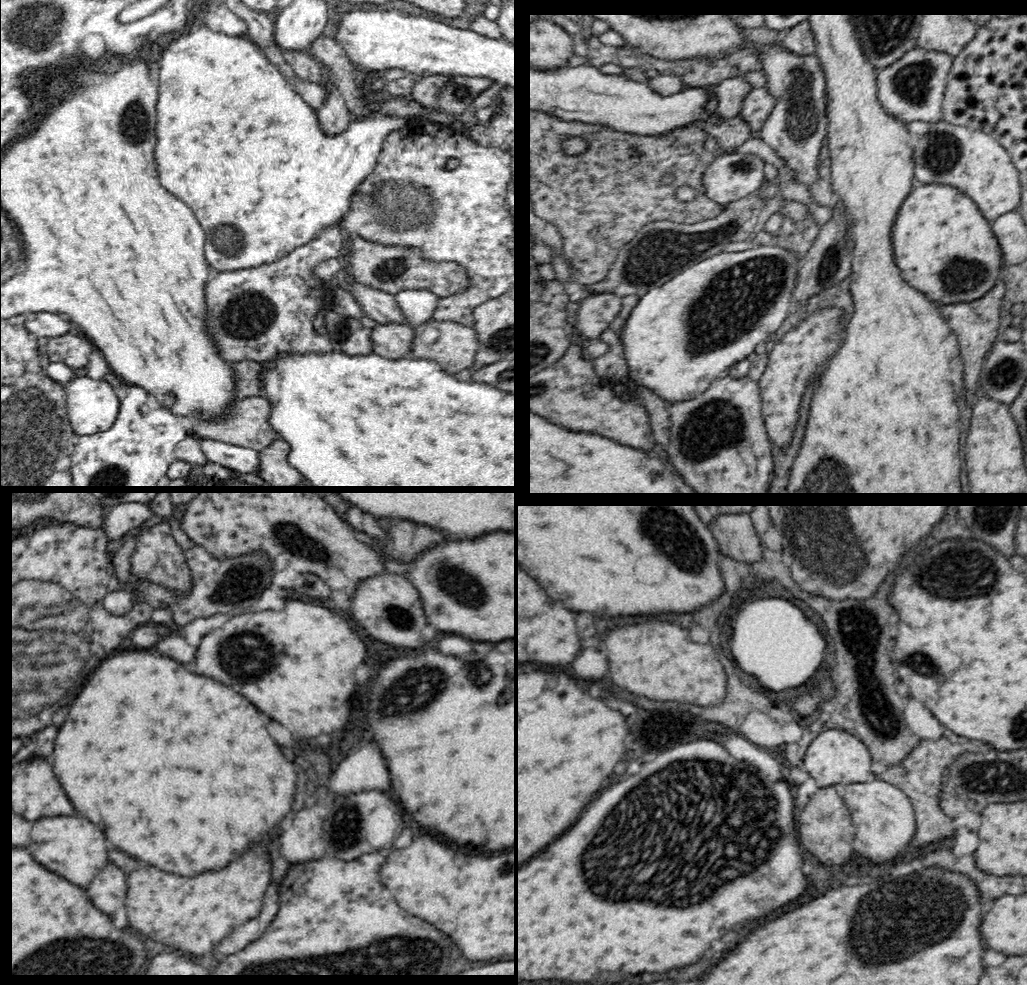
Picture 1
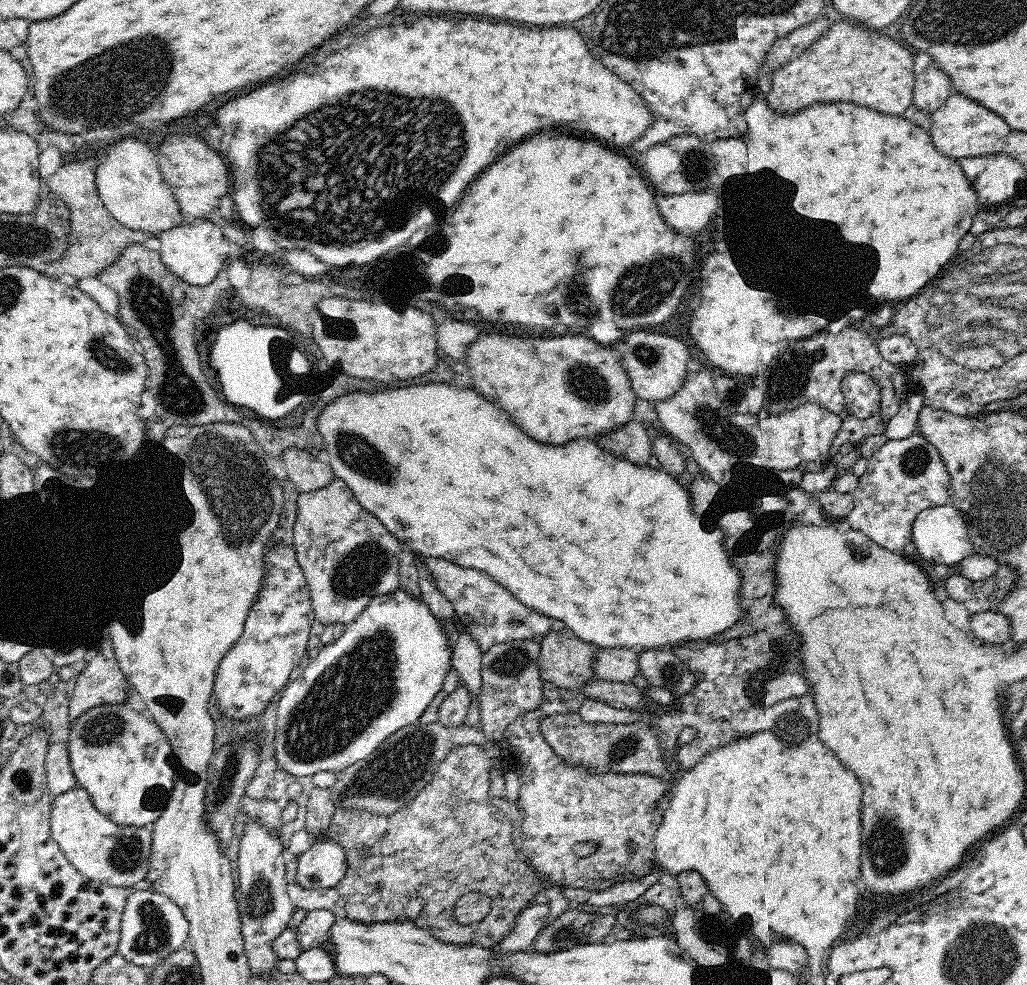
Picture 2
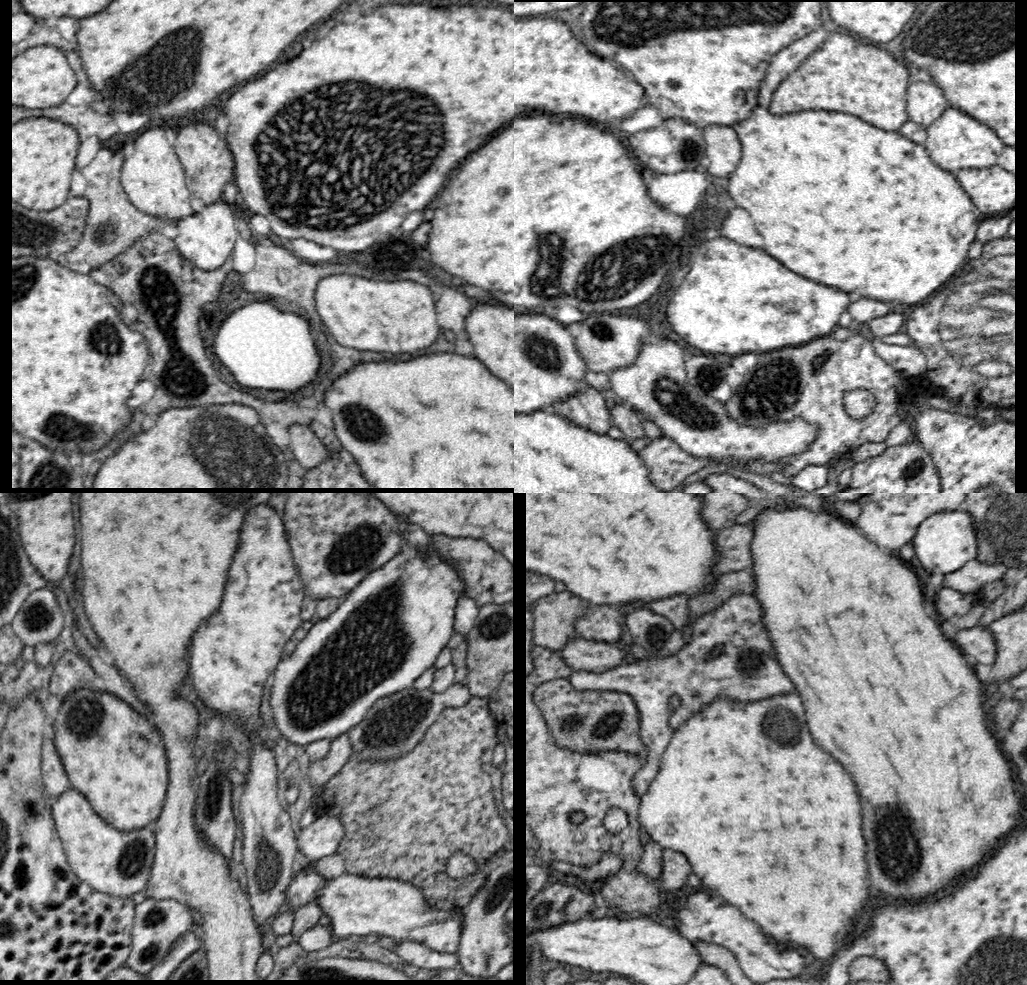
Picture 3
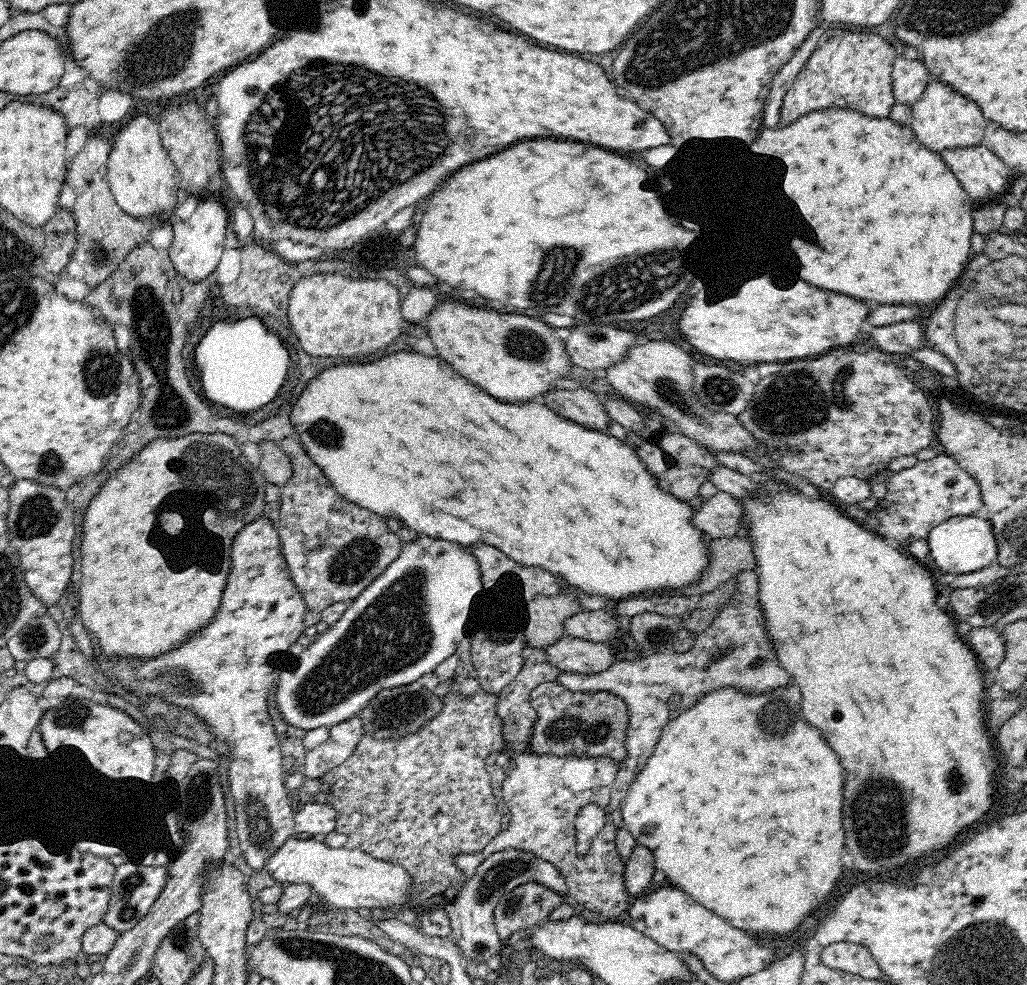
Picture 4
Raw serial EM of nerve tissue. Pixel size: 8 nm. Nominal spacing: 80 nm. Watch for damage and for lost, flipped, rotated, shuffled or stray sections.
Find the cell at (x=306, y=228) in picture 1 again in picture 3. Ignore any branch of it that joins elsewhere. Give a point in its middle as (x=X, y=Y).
(x=767, y=817)

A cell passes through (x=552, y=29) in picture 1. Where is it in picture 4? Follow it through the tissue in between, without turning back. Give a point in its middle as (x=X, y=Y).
(x=471, y=916)

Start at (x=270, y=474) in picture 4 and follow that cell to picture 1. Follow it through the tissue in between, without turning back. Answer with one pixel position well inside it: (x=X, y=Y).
(x=737, y=534)

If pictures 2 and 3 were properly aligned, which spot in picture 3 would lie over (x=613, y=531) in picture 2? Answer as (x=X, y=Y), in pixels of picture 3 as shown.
(x=609, y=498)

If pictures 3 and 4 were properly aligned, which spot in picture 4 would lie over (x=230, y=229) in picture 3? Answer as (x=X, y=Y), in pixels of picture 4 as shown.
(x=222, y=238)

